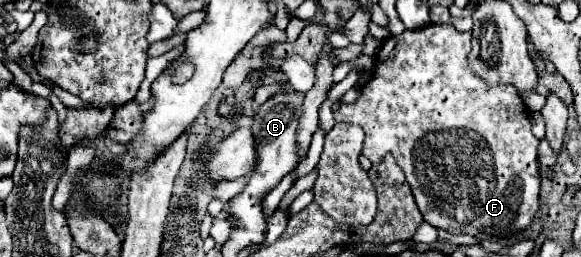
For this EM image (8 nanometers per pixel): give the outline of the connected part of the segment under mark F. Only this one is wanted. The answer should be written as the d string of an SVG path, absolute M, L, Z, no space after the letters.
M432 23L428 27L422 27L422 29L406 29L402 35L396 35L396 37L388 37L380 49L380 53L376 55L376 67L374 67L374 75L372 79L360 89L360 97L350 103L350 105L340 105L340 109L334 113L334 119L336 121L344 121L344 123L356 123L364 129L366 133L366 139L364 139L364 149L362 149L362 155L366 155L372 163L380 163L384 159L386 153L392 153L396 163L400 165L400 169L404 171L410 187L412 187L412 193L414 193L414 199L416 199L416 205L420 209L420 213L424 215L424 221L428 221L430 225L434 225L436 229L444 229L448 233L454 233L454 235L492 235L496 239L508 239L508 237L516 237L518 233L522 233L534 219L538 207L540 207L540 201L538 201L538 193L540 193L540 173L538 173L538 163L536 163L536 153L538 153L538 139L532 135L530 131L530 119L528 119L528 109L524 107L520 95L516 93L516 89L512 89L512 85L500 85L496 89L486 91L486 85L484 81L480 81L472 69L468 69L468 51L470 51L470 39L472 39L472 33L466 31L466 33L460 33L454 29L454 25L446 23L446 25L440 25L440 23Z

